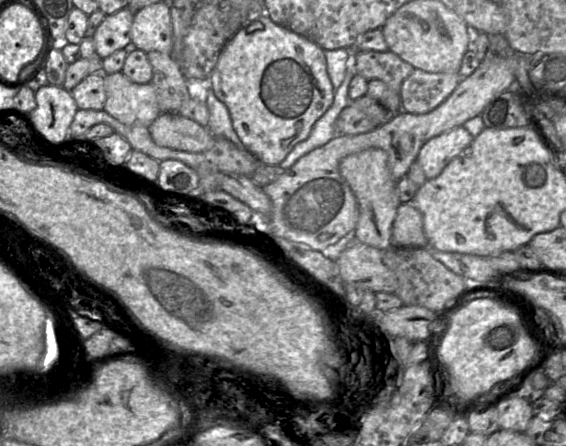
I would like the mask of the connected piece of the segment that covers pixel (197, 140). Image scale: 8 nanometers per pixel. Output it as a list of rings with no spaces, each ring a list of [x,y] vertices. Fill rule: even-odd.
[[[161,113],[148,128],[153,141],[161,147],[199,153],[215,144],[207,127],[179,113]]]

